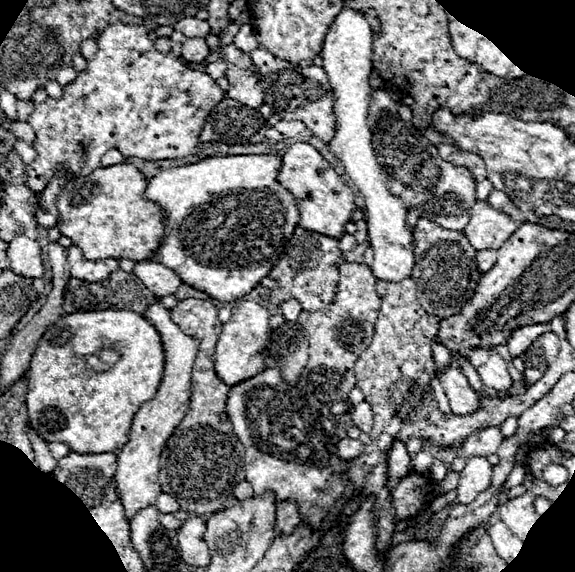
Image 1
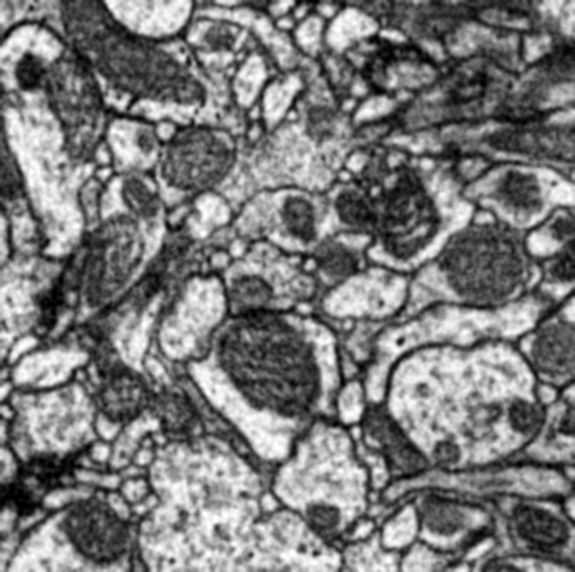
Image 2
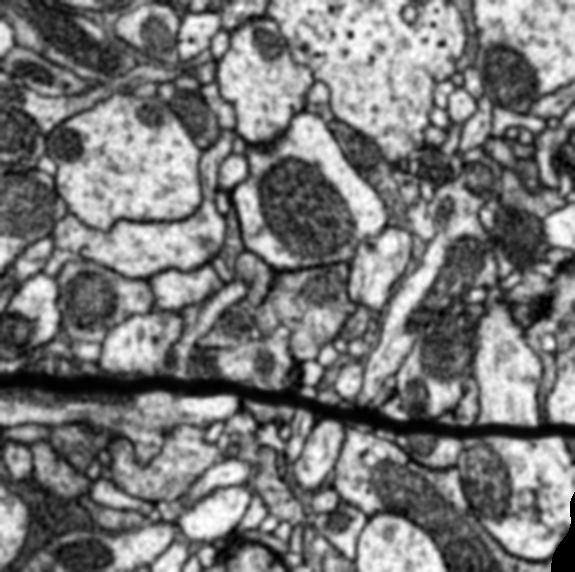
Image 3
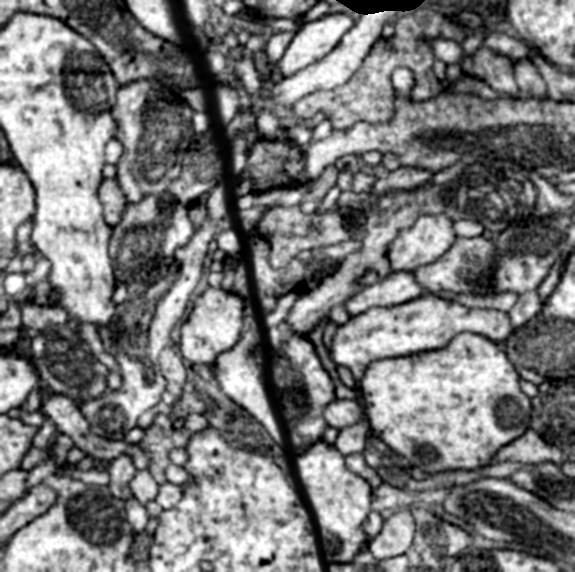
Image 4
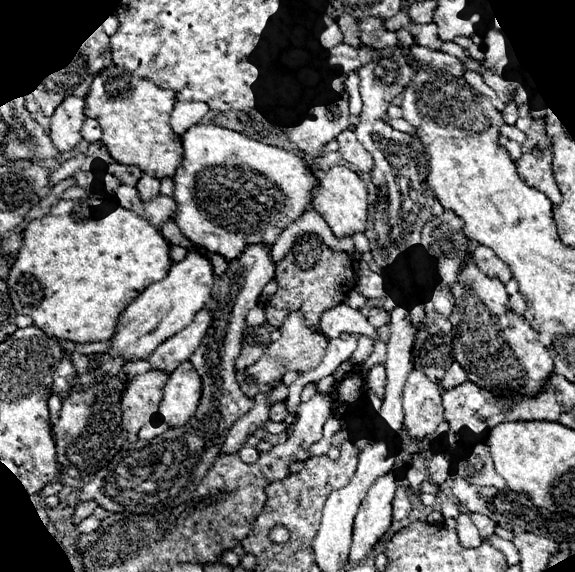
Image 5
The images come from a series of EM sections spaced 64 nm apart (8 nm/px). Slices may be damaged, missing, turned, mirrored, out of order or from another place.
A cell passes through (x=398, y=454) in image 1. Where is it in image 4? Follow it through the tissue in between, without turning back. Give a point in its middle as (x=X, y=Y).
(x=549, y=136)

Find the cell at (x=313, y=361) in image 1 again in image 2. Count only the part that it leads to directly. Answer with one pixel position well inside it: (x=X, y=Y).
(x=297, y=222)

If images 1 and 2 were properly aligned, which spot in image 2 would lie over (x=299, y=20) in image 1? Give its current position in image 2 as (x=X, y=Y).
(x=55, y=416)

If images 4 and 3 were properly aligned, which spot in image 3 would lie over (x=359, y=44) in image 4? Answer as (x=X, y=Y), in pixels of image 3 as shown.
(x=182, y=504)

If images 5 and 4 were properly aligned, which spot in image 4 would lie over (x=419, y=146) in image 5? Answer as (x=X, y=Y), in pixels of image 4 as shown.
(x=115, y=342)

